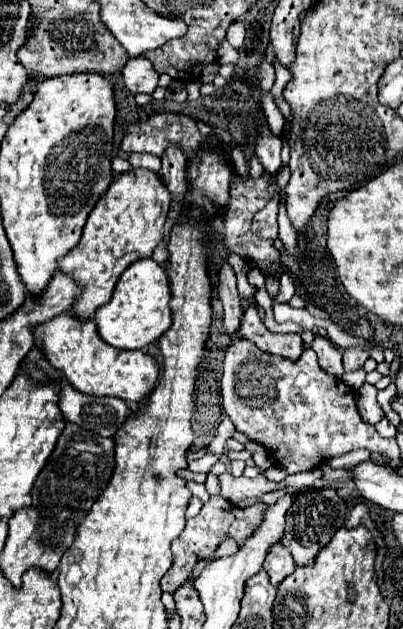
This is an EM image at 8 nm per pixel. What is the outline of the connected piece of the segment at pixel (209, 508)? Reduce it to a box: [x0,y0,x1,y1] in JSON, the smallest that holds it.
[161,496,265,592]

